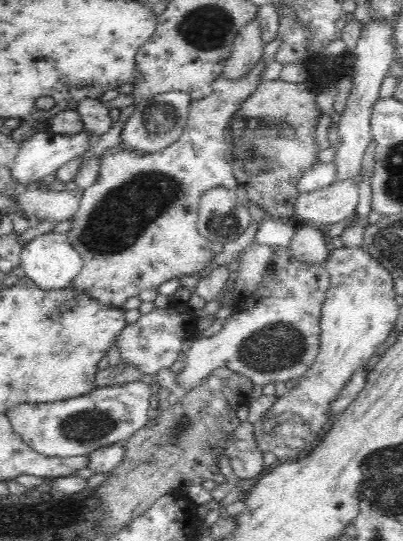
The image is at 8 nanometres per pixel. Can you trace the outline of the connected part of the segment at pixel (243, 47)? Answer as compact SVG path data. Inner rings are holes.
M255 19L240 29L230 55L221 68L221 77L225 77L228 81L238 81L250 73L250 69L263 55L265 45L260 35L262 35L262 26Z

